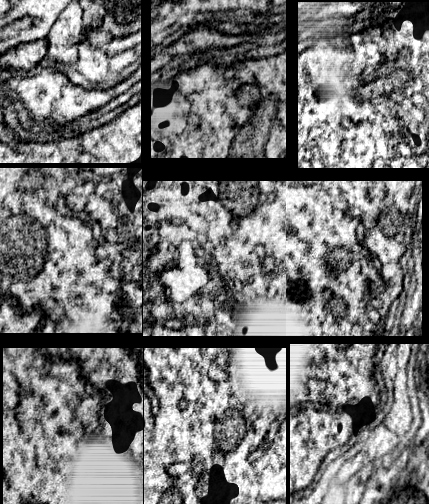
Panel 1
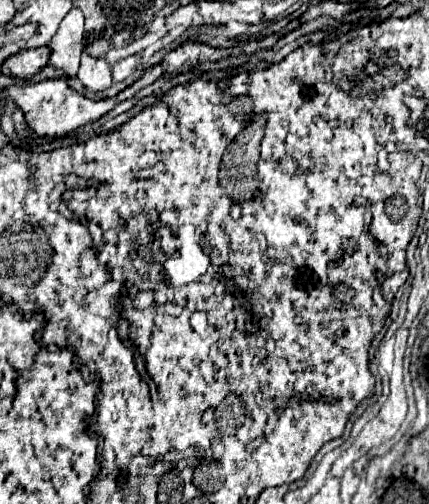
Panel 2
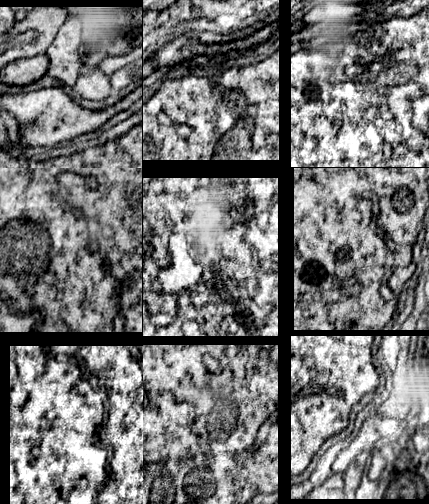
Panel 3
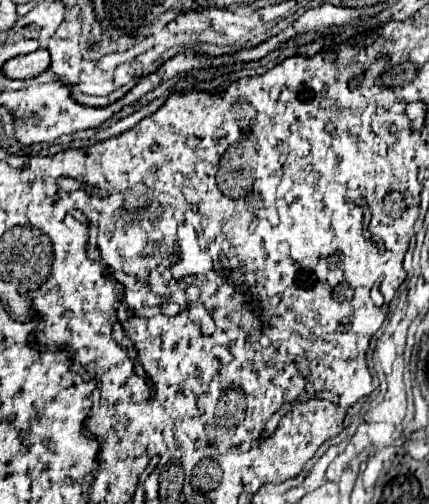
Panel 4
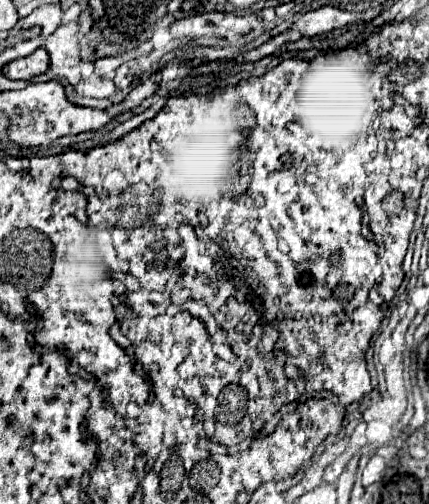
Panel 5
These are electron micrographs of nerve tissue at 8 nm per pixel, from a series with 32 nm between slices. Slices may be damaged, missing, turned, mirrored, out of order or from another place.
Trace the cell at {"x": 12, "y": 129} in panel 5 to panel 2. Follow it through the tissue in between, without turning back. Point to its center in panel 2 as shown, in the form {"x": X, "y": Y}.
{"x": 51, "y": 109}

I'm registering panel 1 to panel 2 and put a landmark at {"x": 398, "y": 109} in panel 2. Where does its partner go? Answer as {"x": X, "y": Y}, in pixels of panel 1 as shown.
{"x": 410, "y": 110}

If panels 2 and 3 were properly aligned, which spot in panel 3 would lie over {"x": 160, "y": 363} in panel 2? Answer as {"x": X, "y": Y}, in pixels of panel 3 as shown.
{"x": 152, "y": 371}

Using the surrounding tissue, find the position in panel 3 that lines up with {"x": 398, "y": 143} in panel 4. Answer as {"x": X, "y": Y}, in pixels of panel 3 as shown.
{"x": 403, "y": 141}

